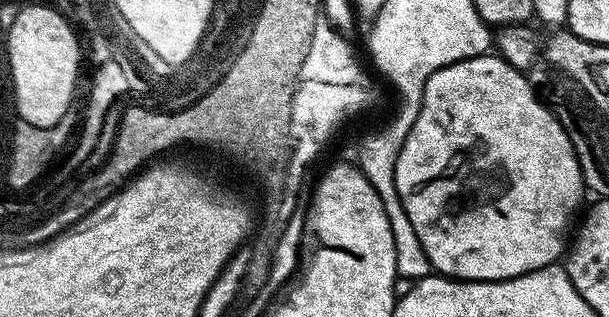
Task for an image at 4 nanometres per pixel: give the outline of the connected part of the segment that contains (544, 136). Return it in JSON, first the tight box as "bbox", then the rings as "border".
{"bbox":[396,54,586,280],"border":[[[496,54],[456,61],[430,75],[426,82],[418,120],[414,122],[413,129],[410,130],[409,137],[398,154],[396,188],[406,217],[410,220],[414,234],[417,235],[431,267],[439,275],[453,280],[509,280],[515,276],[525,276],[539,268],[555,265],[565,255],[566,245],[570,240],[568,227],[572,224],[572,215],[579,210],[580,199],[583,198],[584,192],[586,193],[584,175],[580,172],[580,163],[566,130],[562,130],[548,105],[538,99],[537,89],[530,83],[529,77]]]}

